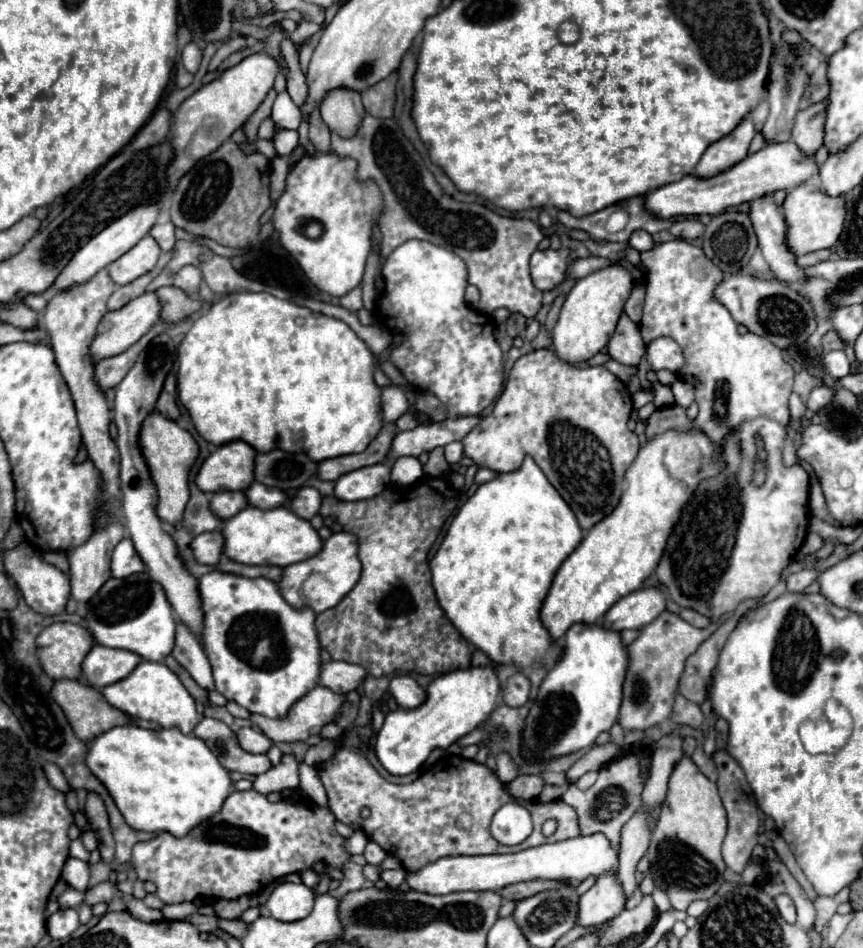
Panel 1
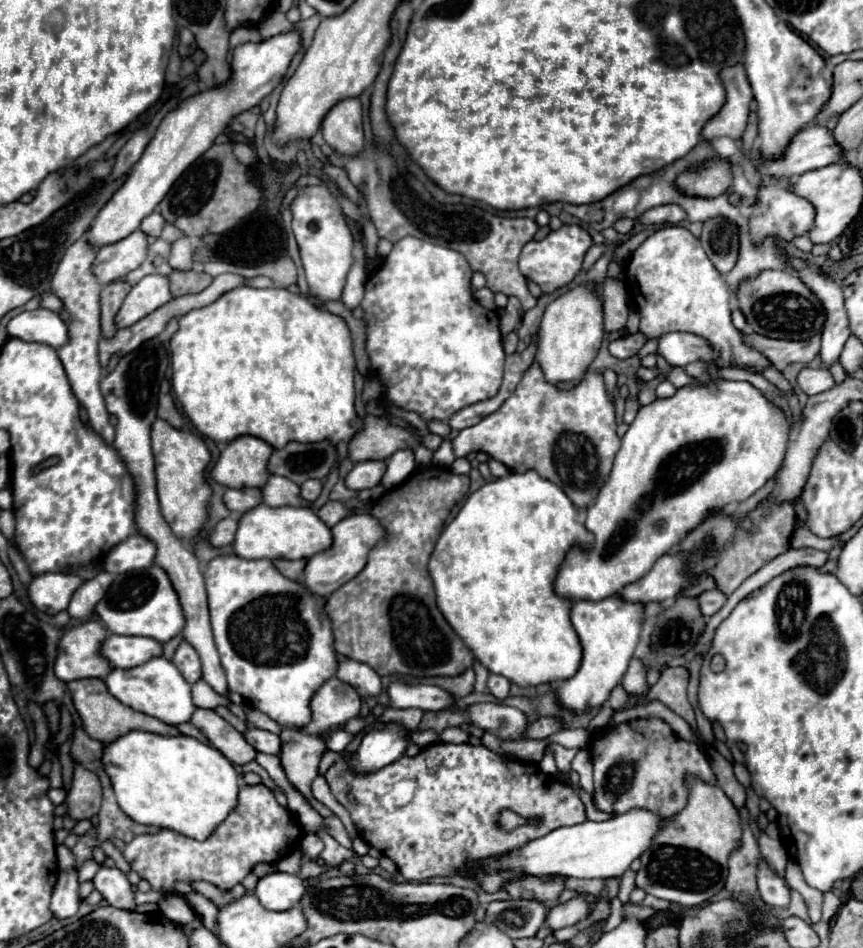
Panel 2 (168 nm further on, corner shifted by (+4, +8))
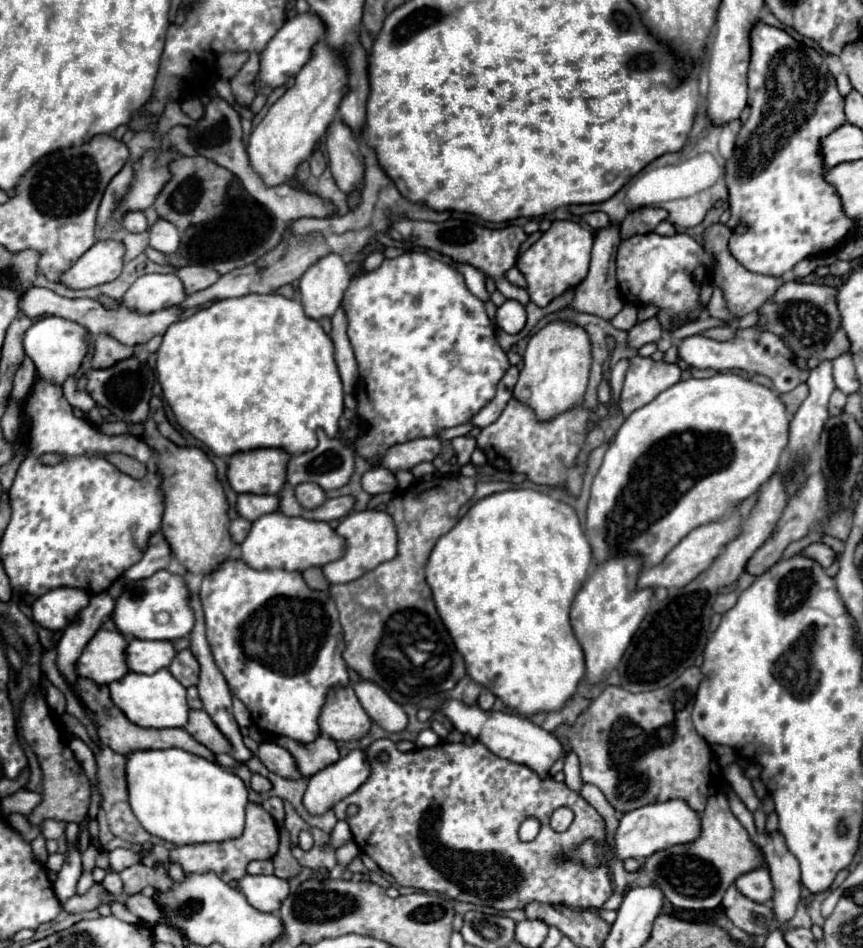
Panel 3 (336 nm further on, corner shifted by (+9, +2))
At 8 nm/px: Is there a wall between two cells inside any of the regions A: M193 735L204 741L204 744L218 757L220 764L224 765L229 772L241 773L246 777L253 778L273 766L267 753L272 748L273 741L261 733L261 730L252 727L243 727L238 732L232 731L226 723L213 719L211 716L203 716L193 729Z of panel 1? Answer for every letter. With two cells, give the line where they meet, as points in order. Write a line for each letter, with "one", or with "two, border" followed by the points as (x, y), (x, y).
A: two, border (235, 732), (237, 742), (243, 748), (249, 752), (266, 754)

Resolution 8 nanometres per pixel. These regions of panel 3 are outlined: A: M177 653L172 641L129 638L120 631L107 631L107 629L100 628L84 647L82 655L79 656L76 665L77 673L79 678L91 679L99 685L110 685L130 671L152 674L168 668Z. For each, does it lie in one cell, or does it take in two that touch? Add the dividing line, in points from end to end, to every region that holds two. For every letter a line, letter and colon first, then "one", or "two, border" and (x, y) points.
A: two, border (130, 638), (125, 650), (126, 664), (130, 670)

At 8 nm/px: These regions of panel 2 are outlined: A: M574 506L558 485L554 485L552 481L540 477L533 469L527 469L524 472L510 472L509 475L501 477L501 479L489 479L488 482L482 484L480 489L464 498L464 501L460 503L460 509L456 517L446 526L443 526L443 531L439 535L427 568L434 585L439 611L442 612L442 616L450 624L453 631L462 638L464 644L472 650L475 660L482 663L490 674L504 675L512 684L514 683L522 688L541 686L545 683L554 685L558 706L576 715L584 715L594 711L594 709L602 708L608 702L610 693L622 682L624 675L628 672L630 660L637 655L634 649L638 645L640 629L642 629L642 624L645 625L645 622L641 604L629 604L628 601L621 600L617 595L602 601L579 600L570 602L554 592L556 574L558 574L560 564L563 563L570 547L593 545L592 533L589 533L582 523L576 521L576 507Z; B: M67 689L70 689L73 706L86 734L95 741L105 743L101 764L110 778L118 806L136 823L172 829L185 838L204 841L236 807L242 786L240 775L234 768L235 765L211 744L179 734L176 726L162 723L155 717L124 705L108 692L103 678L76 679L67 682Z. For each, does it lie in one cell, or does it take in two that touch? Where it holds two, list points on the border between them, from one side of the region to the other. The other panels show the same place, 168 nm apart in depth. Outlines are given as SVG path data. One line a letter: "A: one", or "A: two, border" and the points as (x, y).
A: two, border (571, 602), (569, 618), (578, 636), (579, 666), (569, 677), (554, 685)
B: two, border (179, 734), (165, 735), (149, 730), (133, 729), (123, 732), (105, 743)

